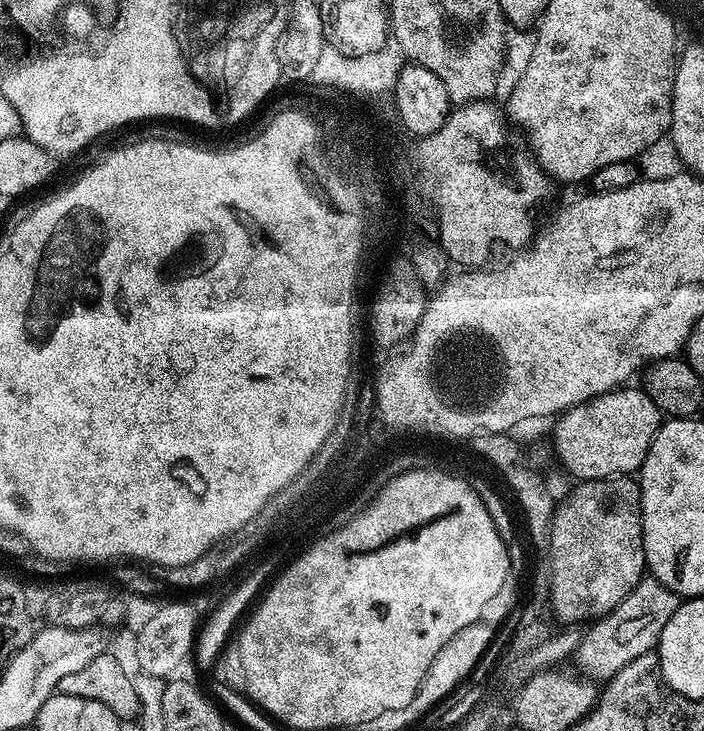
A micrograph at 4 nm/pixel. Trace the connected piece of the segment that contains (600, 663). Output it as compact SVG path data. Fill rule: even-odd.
M651 574L645 575L612 612L599 617L591 625L592 630L583 633L578 649L580 664L585 668L581 669L594 678L611 678L622 670L622 666L630 666L634 658L642 658L642 654L653 651L659 645L662 630L666 630L666 622L674 618L674 610L678 610L681 602L674 590L658 582Z

